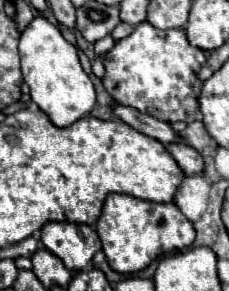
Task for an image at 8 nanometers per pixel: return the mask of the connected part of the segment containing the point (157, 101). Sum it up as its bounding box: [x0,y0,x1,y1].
[103,22,205,124]

